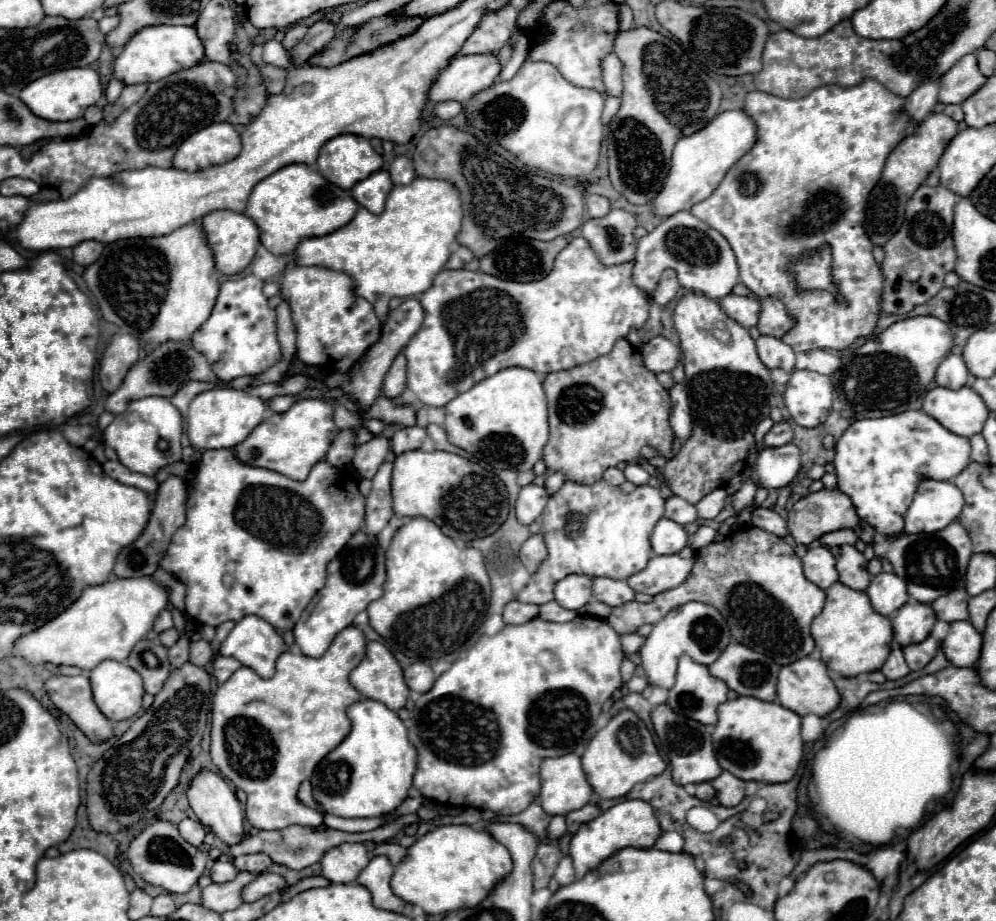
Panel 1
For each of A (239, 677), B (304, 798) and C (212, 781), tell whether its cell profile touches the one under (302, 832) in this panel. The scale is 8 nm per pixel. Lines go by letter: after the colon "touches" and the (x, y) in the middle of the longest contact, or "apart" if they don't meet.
A: touches (291, 825)
B: apart
C: touches (239, 842)

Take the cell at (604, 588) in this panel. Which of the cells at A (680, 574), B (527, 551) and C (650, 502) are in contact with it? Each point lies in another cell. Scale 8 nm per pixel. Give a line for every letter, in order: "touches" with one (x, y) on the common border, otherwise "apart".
A: touches (629, 586)
B: apart
C: touches (614, 578)

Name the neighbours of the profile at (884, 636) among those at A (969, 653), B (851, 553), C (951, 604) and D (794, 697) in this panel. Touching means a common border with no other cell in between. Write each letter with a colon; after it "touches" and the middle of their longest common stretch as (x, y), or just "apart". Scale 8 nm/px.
A: apart
B: touches (851, 587)
C: apart
D: touches (825, 664)

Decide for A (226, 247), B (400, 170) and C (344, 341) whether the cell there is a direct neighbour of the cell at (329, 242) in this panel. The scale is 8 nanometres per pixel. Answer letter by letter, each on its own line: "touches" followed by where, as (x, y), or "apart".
A: apart
B: touches (405, 184)
C: touches (349, 277)

